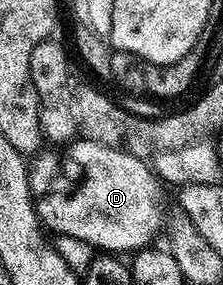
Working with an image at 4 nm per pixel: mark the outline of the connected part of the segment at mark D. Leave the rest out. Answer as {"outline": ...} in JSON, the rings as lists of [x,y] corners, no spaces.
{"outline":[[[84,138],[74,139],[64,152],[65,161],[61,161],[48,150],[42,151],[29,168],[38,221],[50,233],[79,238],[105,254],[133,254],[150,247],[165,220],[163,184],[152,167],[140,156]]]}

